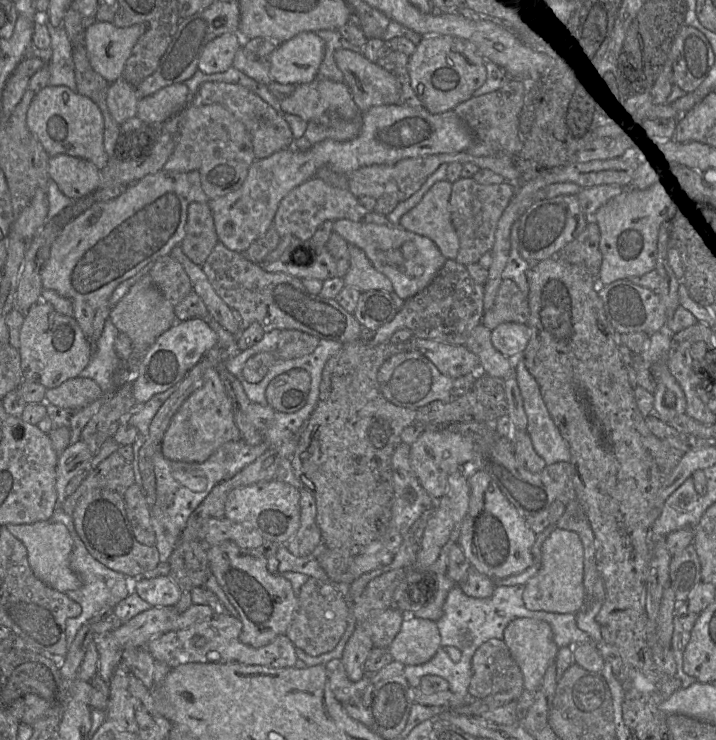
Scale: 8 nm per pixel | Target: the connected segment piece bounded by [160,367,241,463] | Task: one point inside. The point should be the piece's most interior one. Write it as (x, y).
(205, 421)

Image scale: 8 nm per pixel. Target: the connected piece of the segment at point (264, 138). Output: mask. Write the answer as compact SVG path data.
M204 82L197 93L192 96L193 105L220 104L228 109L239 121L241 121L250 133L253 151L257 160L267 158L280 150L291 148L295 140L290 125L286 121L281 111L276 111L271 105L265 102L261 97L250 89L234 83L225 82Z

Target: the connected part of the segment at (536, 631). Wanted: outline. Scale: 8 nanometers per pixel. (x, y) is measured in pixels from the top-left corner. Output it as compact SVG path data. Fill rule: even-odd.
M517 618L504 629L503 640L522 672L524 689L535 693L542 683L547 668L555 662L559 650L554 642L550 625L534 618Z

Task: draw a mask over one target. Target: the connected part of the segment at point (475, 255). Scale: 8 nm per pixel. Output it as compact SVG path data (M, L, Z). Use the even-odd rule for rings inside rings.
M462 177L452 184L449 211L460 241L455 260L466 266L477 263L486 252L492 250L498 221L513 198L516 186L508 181L501 184L482 185L473 178Z

